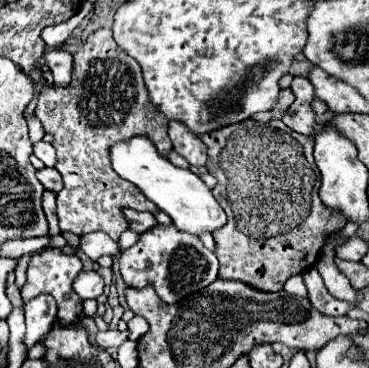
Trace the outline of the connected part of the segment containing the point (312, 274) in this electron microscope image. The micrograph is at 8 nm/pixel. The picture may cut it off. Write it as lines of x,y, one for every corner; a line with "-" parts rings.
315,267
302,273
302,277
307,287
308,299
315,309
333,317
344,316
351,309
352,306
346,301
329,295
323,279
319,277

